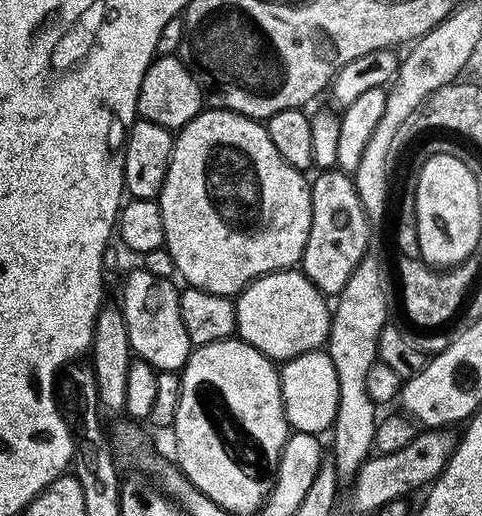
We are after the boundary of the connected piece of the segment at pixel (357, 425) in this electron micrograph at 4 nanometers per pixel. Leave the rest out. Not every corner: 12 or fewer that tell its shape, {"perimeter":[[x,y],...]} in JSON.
{"perimeter":[[375,254],[337,296],[326,350],[339,383],[332,450],[350,479],[375,443],[366,393],[387,326]]}

